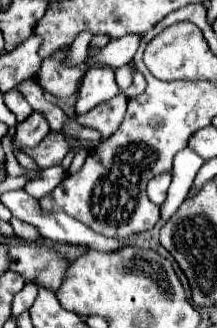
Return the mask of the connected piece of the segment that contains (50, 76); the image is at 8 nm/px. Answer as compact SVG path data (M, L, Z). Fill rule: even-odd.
M66 50L58 54L58 58L46 58L42 64L42 70L38 72L40 86L56 98L76 96L84 76L84 64L68 68L68 66L62 66L64 58L66 58Z

